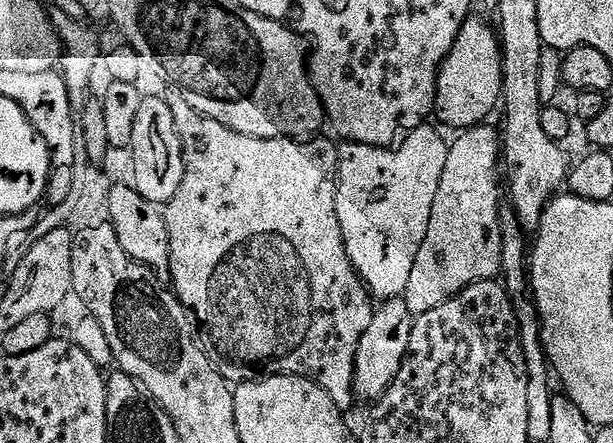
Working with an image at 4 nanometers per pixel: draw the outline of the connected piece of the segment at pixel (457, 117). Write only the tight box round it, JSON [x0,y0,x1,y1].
[434,18,503,128]

